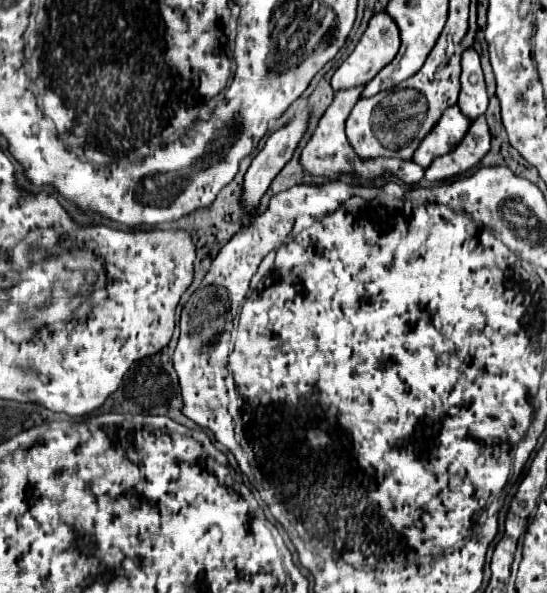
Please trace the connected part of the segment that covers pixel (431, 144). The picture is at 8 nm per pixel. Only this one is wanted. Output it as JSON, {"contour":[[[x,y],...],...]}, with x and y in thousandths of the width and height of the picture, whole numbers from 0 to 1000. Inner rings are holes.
{"contour":[[[839,179],[817,182],[803,199],[803,206],[792,212],[788,226],[773,233],[773,239],[766,243],[766,253],[759,253],[759,266],[751,270],[759,270],[770,283],[781,283],[799,263],[824,256],[846,236],[857,212],[861,212],[861,202],[843,192]]]}

